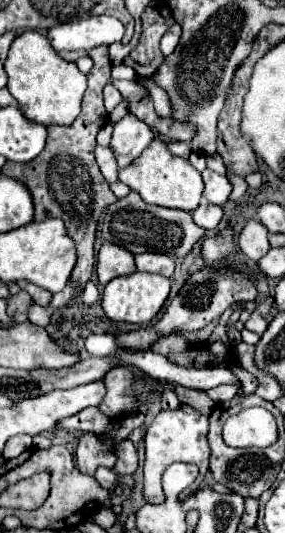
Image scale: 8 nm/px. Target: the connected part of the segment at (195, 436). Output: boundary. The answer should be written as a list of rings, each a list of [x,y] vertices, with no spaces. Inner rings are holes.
[[[179,405],[179,409],[173,409],[173,411],[161,411],[153,419],[153,423],[151,423],[151,427],[147,429],[147,435],[145,435],[145,465],[143,465],[145,487],[143,487],[143,497],[145,497],[147,503],[163,503],[165,501],[165,495],[163,495],[163,489],[161,489],[161,475],[173,461],[199,465],[197,481],[179,495],[179,501],[183,501],[187,495],[195,493],[201,487],[201,483],[203,483],[209,470],[208,429],[209,419],[207,419],[207,415],[201,415],[197,409],[193,409],[189,405]]]

